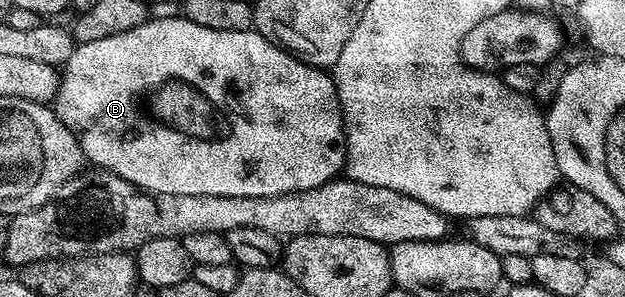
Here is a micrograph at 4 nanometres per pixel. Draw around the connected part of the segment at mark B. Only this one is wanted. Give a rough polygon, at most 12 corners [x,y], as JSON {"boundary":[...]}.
{"boundary":[[254,29],[74,45],[55,99],[151,194],[344,171],[332,77]]}

